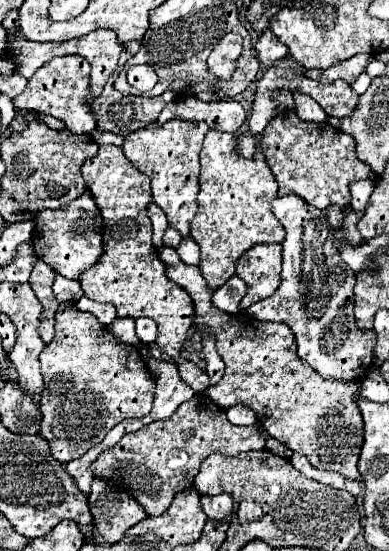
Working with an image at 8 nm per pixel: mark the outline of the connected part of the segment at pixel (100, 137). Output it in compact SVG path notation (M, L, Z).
M96 128L91 134L92 139L100 146L102 144L114 144L120 146L123 143L123 137L112 132L101 131Z

